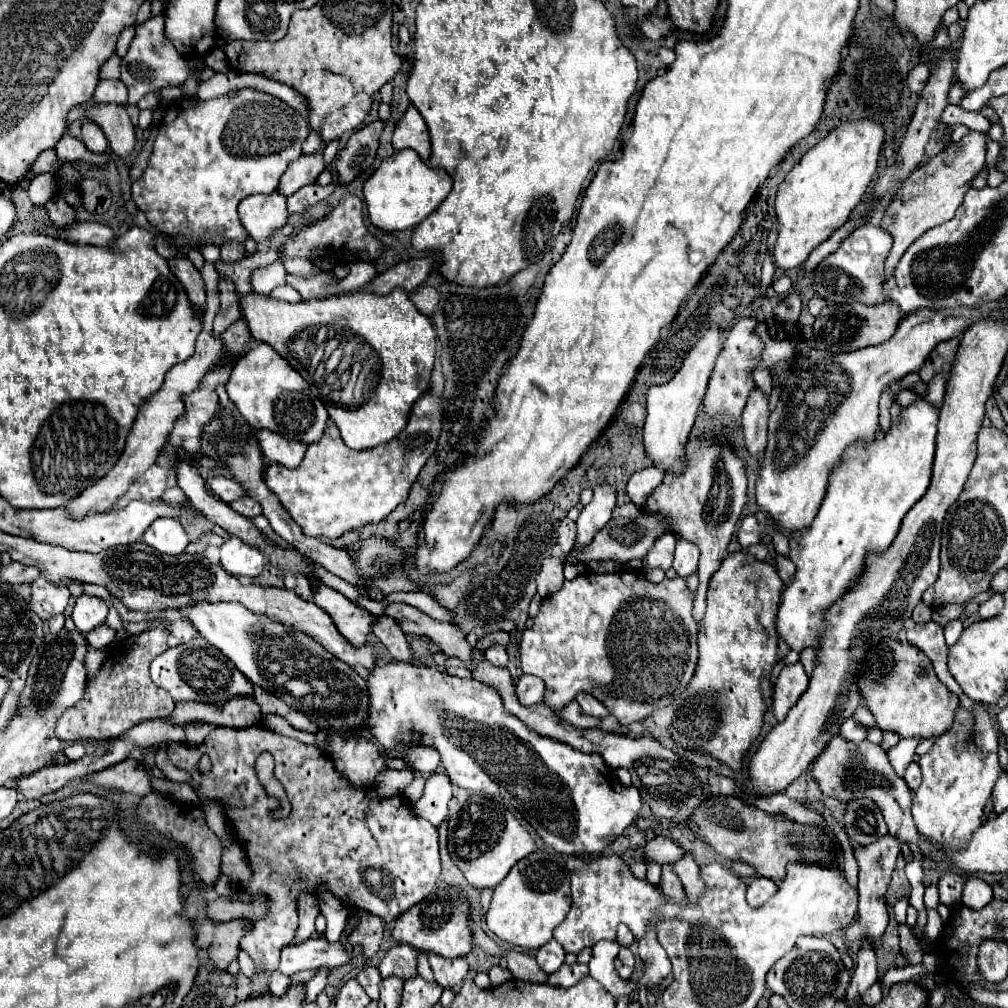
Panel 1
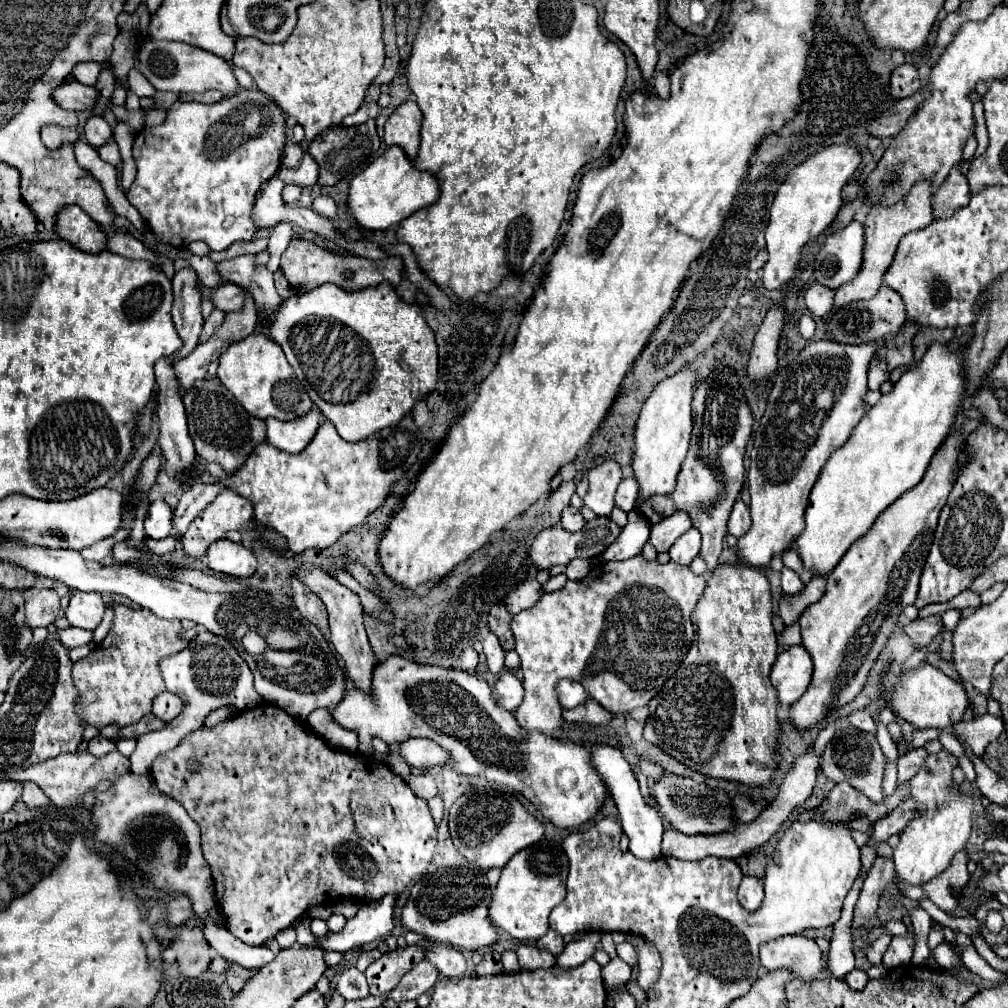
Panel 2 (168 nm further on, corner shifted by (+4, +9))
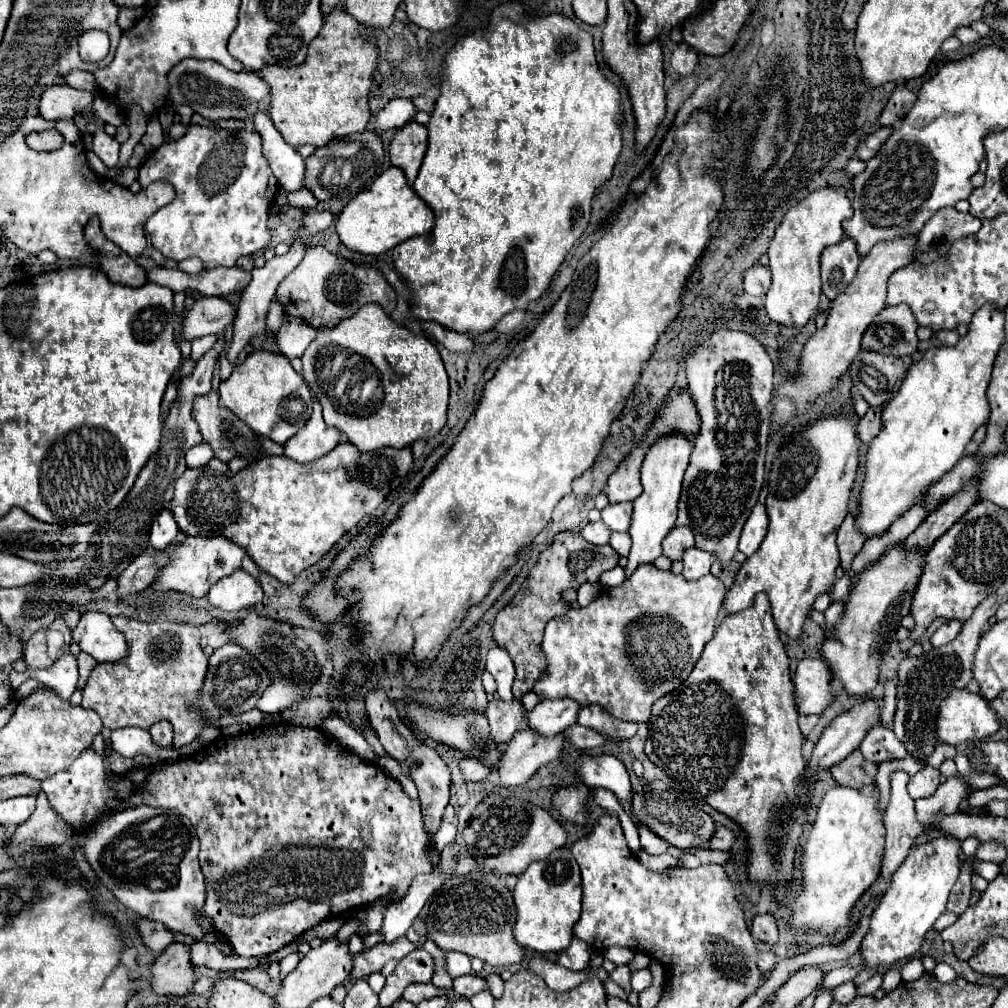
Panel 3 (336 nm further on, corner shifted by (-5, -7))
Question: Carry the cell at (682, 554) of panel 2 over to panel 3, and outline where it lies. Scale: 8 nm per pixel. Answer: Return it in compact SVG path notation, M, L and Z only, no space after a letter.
M689 548L685 550L683 556L683 578L685 580L697 580L705 574L709 574L709 566L713 562L713 556L709 556L709 552L703 552L699 548Z

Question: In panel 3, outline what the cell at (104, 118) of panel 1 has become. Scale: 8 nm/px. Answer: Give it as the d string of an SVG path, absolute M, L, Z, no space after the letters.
M55 84L47 88L45 96L41 96L39 112L45 120L67 120L77 114L85 114L91 110L93 94L73 90L67 84Z

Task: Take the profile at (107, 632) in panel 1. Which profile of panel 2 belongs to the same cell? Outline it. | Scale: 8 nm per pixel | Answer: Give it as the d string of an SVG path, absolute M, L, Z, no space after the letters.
M66 628L66 630L56 630L58 640L64 644L64 648L76 648L76 646L84 646L92 642L94 632L90 630L82 630L82 628Z

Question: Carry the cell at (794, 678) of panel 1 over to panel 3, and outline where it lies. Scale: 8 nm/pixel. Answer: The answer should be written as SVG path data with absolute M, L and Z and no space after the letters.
M801 660L797 664L793 686L793 698L799 714L821 714L833 700L831 674L823 660Z

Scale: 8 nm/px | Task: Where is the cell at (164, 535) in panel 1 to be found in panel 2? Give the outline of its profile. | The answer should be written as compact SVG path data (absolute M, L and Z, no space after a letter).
M162 498L154 500L144 518L146 536L154 540L162 540L170 534L170 526L172 526L172 508Z

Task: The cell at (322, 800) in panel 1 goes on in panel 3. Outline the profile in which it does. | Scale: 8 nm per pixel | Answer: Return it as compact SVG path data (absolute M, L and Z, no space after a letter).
M271 722L271 724L251 728L249 732L243 732L239 736L219 738L213 744L209 744L209 750L199 750L199 754L195 752L195 754L191 754L183 760L177 760L175 764L169 764L165 768L151 768L149 772L143 774L143 778L137 778L137 768L133 768L131 772L127 772L117 782L115 788L107 786L105 776L107 774L105 774L101 756L95 754L93 748L89 748L89 752L83 752L79 756L79 760L75 760L71 764L71 768L67 768L65 772L57 772L57 774L49 776L47 780L41 782L41 786L43 786L49 802L53 804L53 808L75 830L89 826L105 810L121 810L121 808L129 808L129 806L137 806L137 804L175 808L181 816L189 818L191 824L195 826L199 842L201 842L199 862L201 862L201 870L203 870L205 882L207 882L207 902L205 902L205 908L201 910L201 914L211 918L217 932L221 932L229 940L229 944L233 946L235 954L239 954L243 958L273 954L329 916L337 916L337 914L343 914L347 910L353 910L353 908L359 908L359 906L365 906L365 904L373 904L377 900L399 900L399 898L405 896L405 892L409 890L415 876L429 874L433 870L431 840L429 840L429 834L423 828L423 814L421 814L419 800L409 798L405 794L405 790L401 788L401 784L397 780L393 780L377 764L359 760L359 756L347 752L343 746L339 746L333 738L329 738L325 732L321 732L317 728L303 728L303 726L293 726L293 724L285 724L285 722Z

